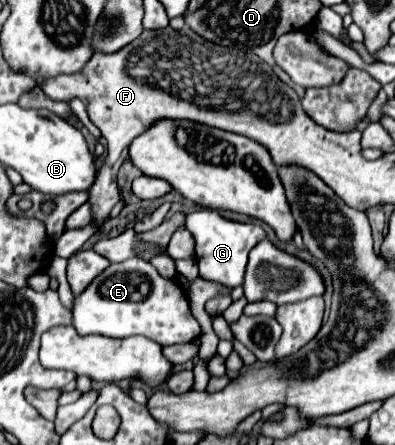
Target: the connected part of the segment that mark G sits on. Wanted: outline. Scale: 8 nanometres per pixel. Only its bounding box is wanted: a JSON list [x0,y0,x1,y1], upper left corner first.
[185,210,265,288]

